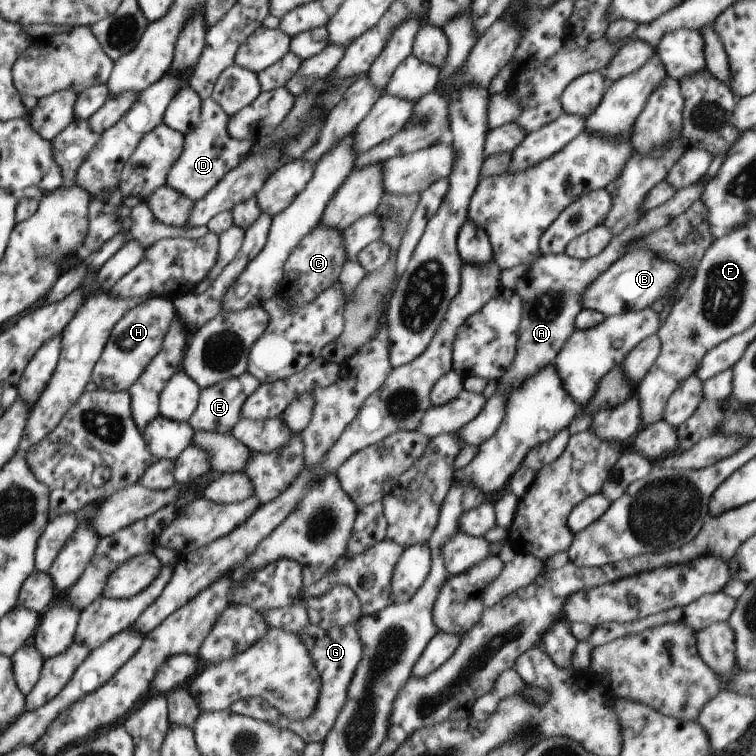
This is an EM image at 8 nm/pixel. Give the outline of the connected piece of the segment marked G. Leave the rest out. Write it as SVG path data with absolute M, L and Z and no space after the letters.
M310 624L298 634L306 645L321 680L319 700L308 718L299 721L284 718L284 714L280 714L272 706L256 704L256 698L236 701L229 706L229 709L237 715L256 718L256 720L270 720L272 724L278 725L281 729L288 729L296 733L300 738L304 739L305 743L322 743L328 731L332 728L338 713L343 709L344 703L347 701L347 688L361 659L362 645L355 624L346 625L343 629L328 630Z

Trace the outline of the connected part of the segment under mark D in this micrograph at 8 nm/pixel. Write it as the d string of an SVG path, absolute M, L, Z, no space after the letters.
M212 98L201 104L199 125L184 136L184 148L167 176L167 185L194 202L204 198L219 182L235 169L251 151L252 141L233 139L227 131L229 115Z

